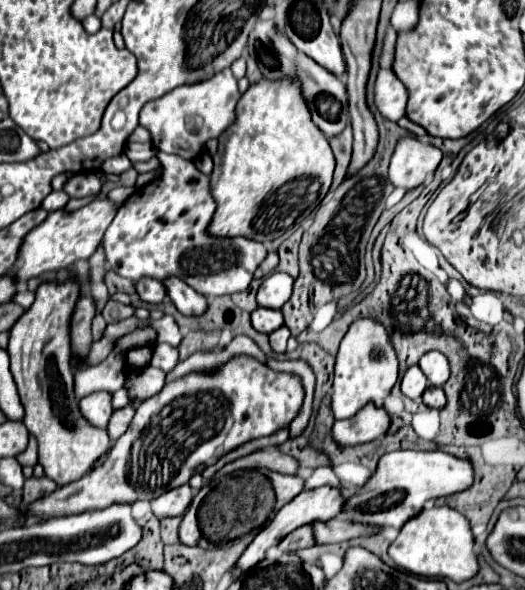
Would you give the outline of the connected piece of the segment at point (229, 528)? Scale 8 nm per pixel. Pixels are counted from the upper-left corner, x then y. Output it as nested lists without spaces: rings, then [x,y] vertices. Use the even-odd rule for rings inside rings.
[[[240,469],[234,473],[228,473],[224,477],[218,477],[210,481],[192,501],[192,513],[190,509],[182,515],[180,527],[178,527],[178,539],[184,545],[198,545],[198,539],[208,539],[214,547],[230,545],[232,541],[248,535],[252,529],[260,529],[272,513],[276,513],[280,507],[284,507],[288,501],[292,501],[302,489],[304,479],[298,475],[280,475],[266,471],[266,469]]]

